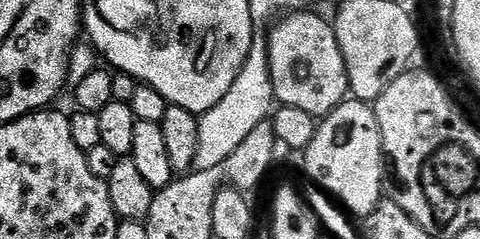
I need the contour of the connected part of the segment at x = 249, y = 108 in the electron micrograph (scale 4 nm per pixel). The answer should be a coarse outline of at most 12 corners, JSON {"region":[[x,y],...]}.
{"region":[[253,34],[230,93],[199,116],[199,170],[273,114],[268,40]]}

